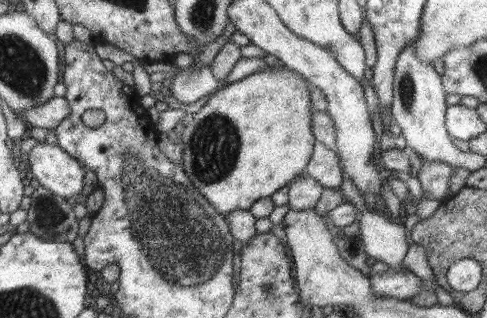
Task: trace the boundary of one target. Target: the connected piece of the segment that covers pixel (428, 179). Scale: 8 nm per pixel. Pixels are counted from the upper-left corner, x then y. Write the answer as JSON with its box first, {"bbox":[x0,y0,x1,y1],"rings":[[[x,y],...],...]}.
{"bbox":[412,161,455,207],"rings":[[[438,161],[424,163],[418,173],[418,182],[425,196],[416,198],[412,204],[416,207],[422,200],[440,200],[449,190],[450,177],[453,175],[455,168]]]}

